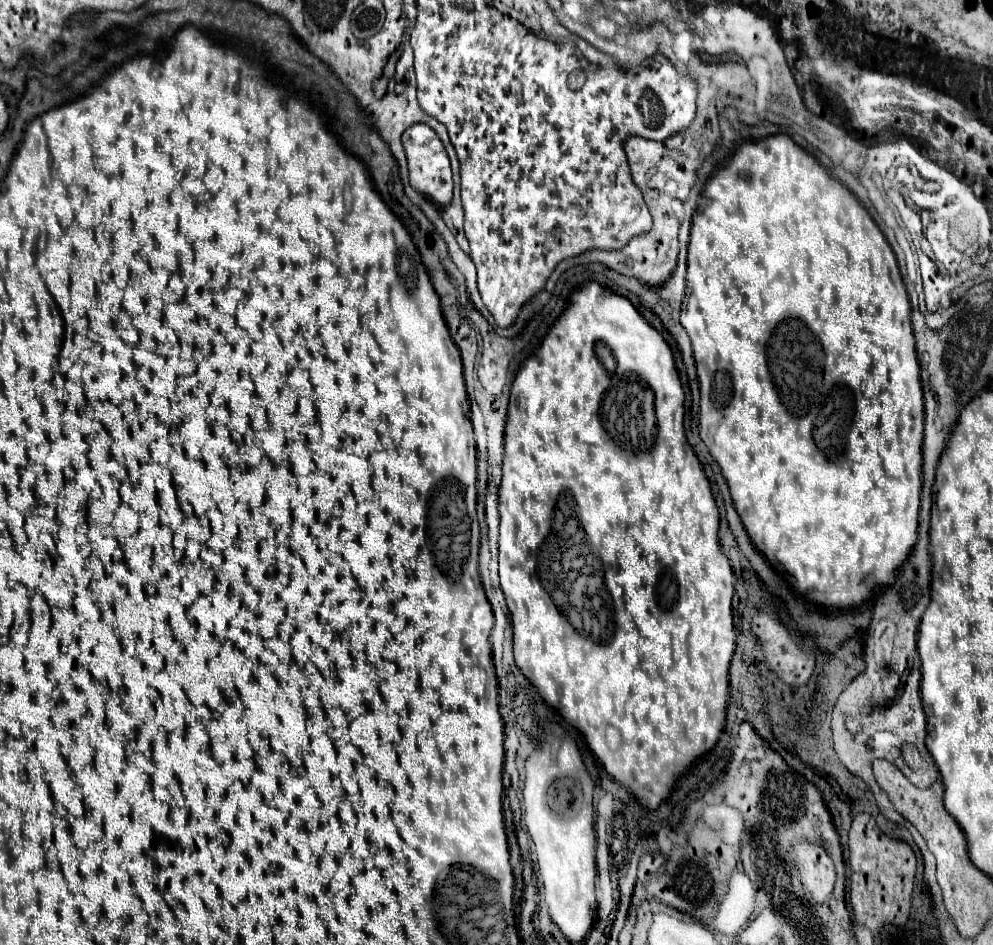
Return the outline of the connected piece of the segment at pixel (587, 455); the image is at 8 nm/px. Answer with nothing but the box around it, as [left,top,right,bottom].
[500,282,736,808]

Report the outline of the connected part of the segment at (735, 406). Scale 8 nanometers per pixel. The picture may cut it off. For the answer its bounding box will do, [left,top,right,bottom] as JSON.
[680,134,924,608]

